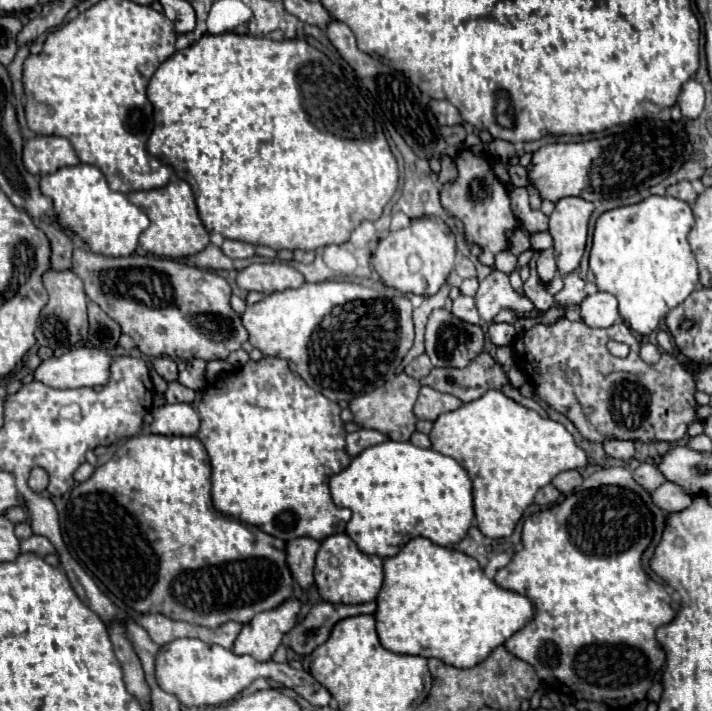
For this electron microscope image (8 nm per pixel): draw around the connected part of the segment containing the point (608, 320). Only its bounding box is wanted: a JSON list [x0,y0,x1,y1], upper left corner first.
[580,292,620,328]

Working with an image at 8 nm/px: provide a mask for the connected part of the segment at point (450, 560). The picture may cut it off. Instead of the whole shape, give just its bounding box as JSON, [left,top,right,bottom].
[376,538,534,668]

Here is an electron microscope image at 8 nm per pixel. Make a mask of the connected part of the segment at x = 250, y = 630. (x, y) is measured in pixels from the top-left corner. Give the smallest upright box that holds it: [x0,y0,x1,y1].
[232,598,300,662]

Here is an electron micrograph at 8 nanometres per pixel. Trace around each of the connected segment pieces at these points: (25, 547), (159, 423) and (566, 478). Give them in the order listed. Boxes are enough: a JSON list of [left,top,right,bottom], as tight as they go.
[[20,534,56,556],[150,404,200,436],[552,470,582,494]]

